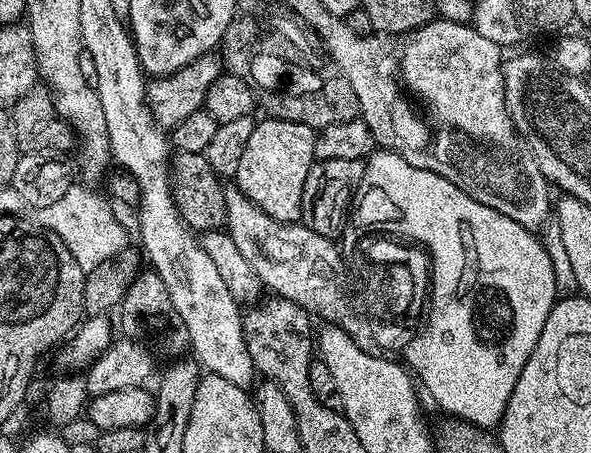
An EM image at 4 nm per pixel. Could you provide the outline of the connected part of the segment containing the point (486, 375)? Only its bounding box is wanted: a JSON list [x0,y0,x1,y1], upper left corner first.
[353,150,560,429]

